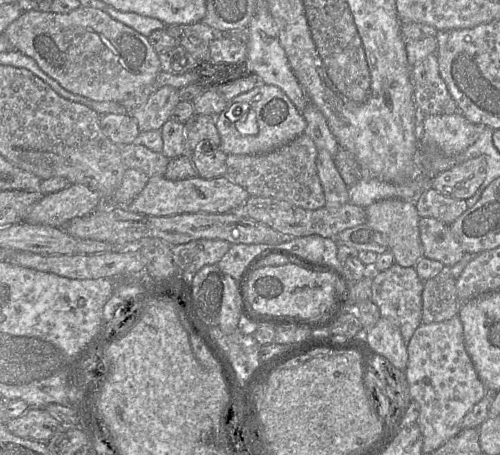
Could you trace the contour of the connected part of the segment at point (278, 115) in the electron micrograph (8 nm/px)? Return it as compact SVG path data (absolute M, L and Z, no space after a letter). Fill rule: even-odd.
M269 84L256 86L252 90L227 101L227 110L234 104L240 105L240 107L236 108L236 115L240 115L240 120L231 122L226 116L226 108L218 116L211 116L215 117L215 125L220 135L221 143L219 148L227 155L268 153L292 142L298 136L305 133L307 123L302 113L277 86Z

